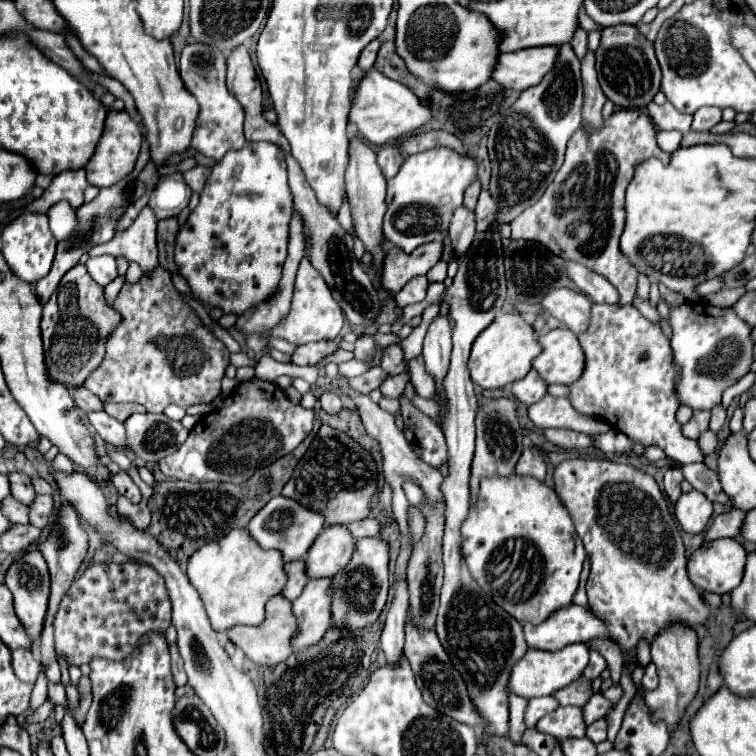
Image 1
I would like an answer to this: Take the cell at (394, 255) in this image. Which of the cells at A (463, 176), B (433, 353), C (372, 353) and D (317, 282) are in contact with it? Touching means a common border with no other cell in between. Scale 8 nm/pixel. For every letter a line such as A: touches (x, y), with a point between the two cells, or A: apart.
A: touches (416, 248)
B: apart
C: apart
D: apart

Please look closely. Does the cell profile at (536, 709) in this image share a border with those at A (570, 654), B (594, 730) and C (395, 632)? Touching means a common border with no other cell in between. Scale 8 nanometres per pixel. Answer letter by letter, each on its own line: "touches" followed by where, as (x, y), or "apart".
A: touches (541, 696)
B: apart
C: apart

